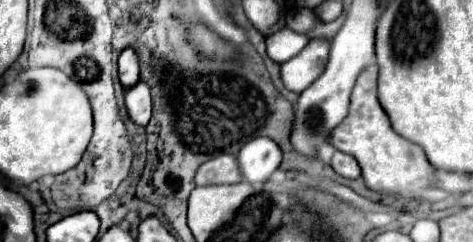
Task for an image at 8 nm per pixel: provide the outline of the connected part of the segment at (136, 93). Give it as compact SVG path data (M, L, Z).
M135 83L133 87L125 89L125 105L129 111L129 117L139 123L147 125L151 119L151 93L147 83Z

